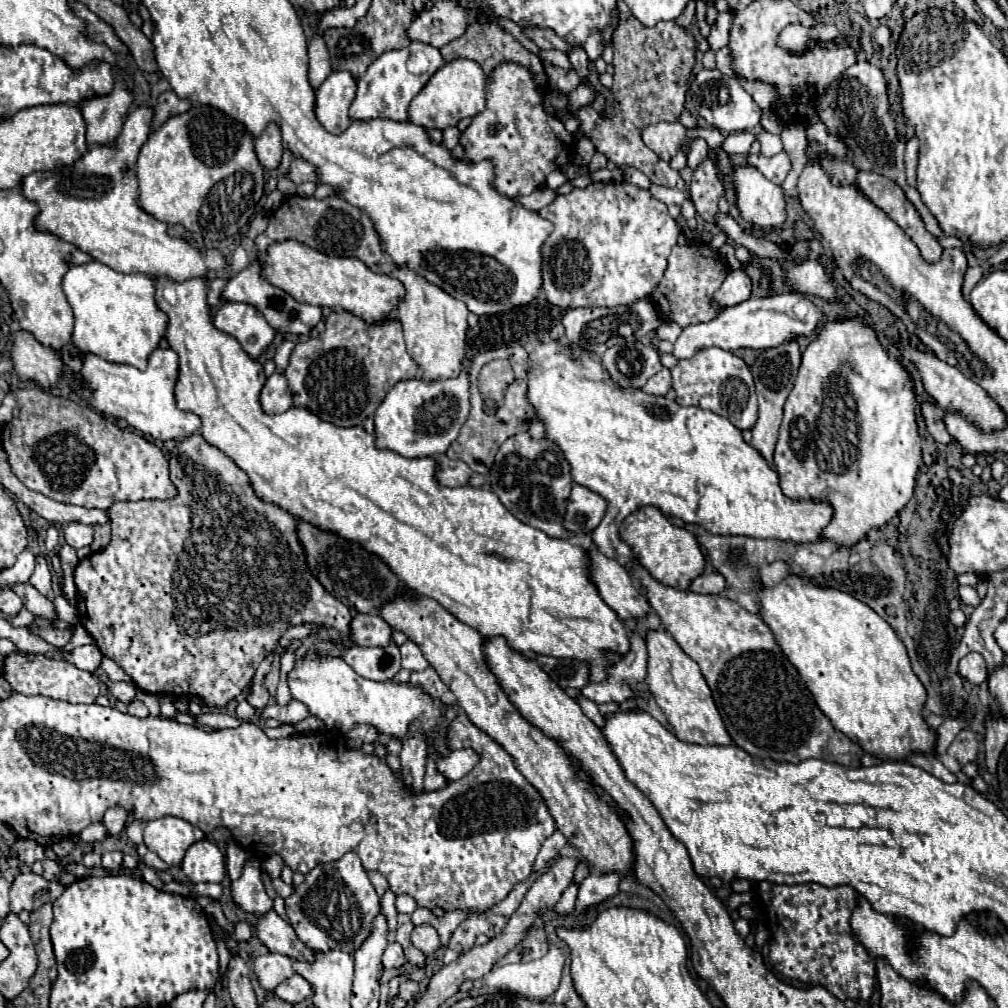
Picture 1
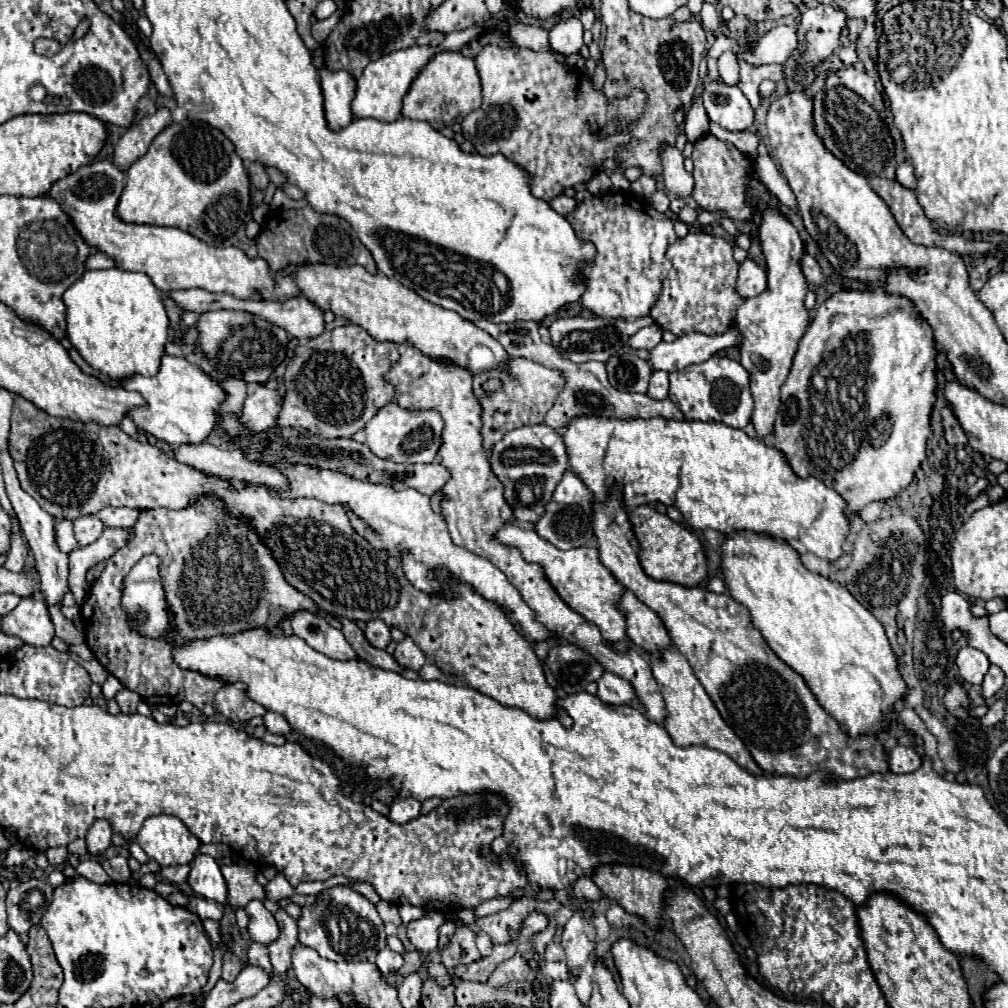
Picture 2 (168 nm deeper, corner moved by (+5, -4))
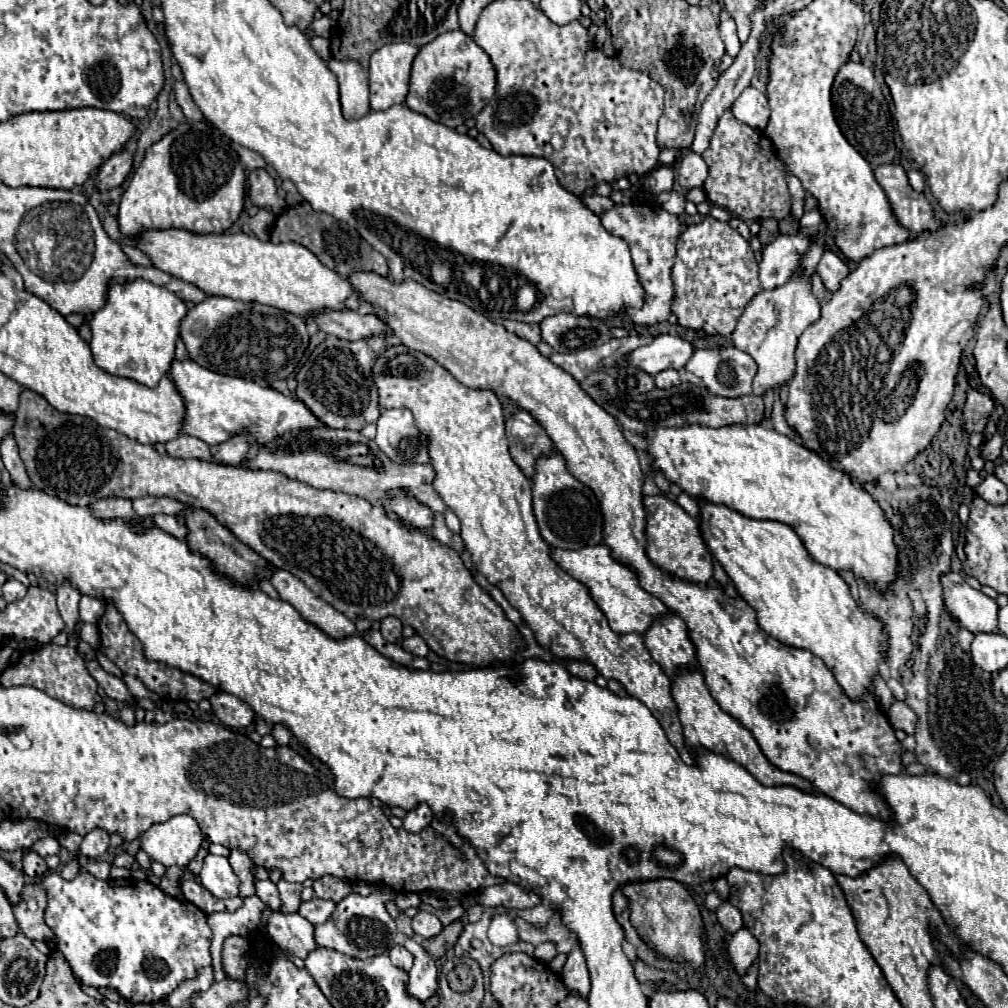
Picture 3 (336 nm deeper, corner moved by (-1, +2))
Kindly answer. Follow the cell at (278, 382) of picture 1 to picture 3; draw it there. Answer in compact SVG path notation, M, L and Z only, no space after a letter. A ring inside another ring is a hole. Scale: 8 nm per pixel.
M233 434L227 442L211 446L211 454L215 456L215 460L227 462L231 466L237 466L237 462L245 458L247 450L249 450L249 440L245 434Z

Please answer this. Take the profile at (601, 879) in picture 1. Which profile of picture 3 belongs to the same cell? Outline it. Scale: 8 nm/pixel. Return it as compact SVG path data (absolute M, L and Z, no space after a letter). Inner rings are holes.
M575 944L573 950L567 954L567 962L563 966L563 982L575 994L587 998L589 988L591 988L591 984L589 984L589 970L587 970L585 956L583 956L583 950L579 948L579 944Z

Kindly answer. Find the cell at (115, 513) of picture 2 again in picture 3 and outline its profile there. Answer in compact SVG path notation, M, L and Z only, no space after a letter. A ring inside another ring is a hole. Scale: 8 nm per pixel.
M135 498L133 510L137 516L153 516L153 514L179 514L185 508L183 502L171 500L171 498Z

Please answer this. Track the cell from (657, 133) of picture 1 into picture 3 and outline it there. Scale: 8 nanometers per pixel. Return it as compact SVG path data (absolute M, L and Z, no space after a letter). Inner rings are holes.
M687 152L681 156L679 166L677 166L677 184L683 190L691 190L691 188L701 188L703 182L707 178L707 164L703 162L703 158L695 152Z

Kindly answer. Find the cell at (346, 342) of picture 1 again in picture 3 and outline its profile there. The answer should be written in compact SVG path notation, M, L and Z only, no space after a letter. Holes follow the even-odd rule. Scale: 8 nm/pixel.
M373 334L369 338L361 338L361 340L341 340L335 336L327 336L309 356L309 362L305 362L299 370L297 370L297 390L295 396L297 400L301 400L311 412L313 416L327 424L329 428L349 428L349 430L361 430L365 424L369 422L377 422L381 410L379 410L379 396L377 396L377 386L373 382L373 364L377 362L377 358L381 358L387 352L387 336L379 336Z

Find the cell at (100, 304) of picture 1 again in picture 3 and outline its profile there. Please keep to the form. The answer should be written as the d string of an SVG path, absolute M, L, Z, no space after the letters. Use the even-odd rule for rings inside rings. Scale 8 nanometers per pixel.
M143 278L125 284L111 282L107 286L107 302L87 320L91 328L91 352L95 364L113 376L137 380L145 386L157 386L167 374L175 354L179 324L187 314L187 304L167 288Z

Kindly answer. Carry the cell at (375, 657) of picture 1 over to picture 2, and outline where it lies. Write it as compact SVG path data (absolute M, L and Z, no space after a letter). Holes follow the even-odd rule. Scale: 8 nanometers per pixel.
M297 610L295 614L291 614L291 628L295 636L303 638L311 648L327 654L329 658L357 658L349 642L345 640L343 632L333 628L323 616L311 610Z

